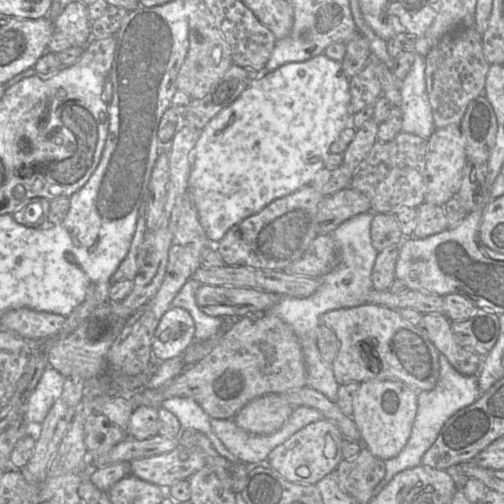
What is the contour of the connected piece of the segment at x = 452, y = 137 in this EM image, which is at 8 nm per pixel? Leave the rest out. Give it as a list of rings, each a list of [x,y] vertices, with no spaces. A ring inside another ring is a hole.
[[[459,125],[436,129],[427,140],[427,176],[429,178],[424,203],[442,206],[454,198],[461,186],[464,168],[467,165],[465,140]]]

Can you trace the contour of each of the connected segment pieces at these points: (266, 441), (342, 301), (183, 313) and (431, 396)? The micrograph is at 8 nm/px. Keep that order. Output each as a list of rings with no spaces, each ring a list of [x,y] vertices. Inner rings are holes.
[[[211,418],[211,427],[225,447],[239,462],[248,466],[263,464],[270,452],[294,432],[291,424],[284,424],[270,435],[250,434],[239,428],[233,419]]]
[[[374,212],[357,214],[341,223],[330,234],[337,243],[339,260],[337,265],[320,277],[318,289],[307,298],[282,296],[273,307],[270,314],[277,315],[294,331],[301,345],[306,367],[306,386],[325,395],[331,401],[336,401],[339,384],[337,383],[332,364],[326,362],[317,347],[317,331],[322,315],[331,310],[352,308],[365,304],[366,296],[373,289],[372,269],[378,251],[372,245],[371,222]]]
[[[180,307],[169,308],[154,332],[153,360],[158,363],[181,355],[194,339],[195,323],[188,311]]]
[[[439,353],[438,361],[440,366],[438,382],[432,390],[418,391],[418,409],[411,435],[402,451],[397,456],[385,461],[385,476],[375,487],[373,496],[379,494],[399,472],[422,464],[424,454],[434,444],[446,421],[459,410],[473,404],[480,396],[476,375],[467,376],[461,374],[442,353]]]

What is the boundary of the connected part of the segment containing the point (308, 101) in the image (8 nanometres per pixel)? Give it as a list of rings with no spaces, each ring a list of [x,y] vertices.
[[[320,54],[261,73],[230,106],[203,127],[190,153],[189,197],[210,244],[220,241],[232,226],[275,199],[311,183],[315,174],[324,168],[330,145],[350,123],[350,98],[349,78],[343,73],[341,63]]]

